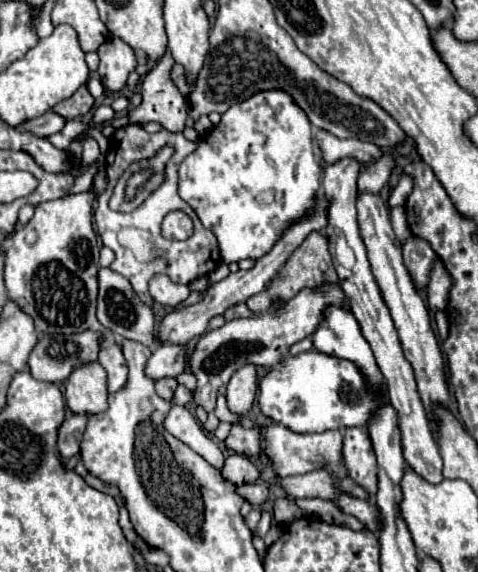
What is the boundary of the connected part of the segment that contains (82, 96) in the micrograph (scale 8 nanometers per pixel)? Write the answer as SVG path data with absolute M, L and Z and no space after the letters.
M84 84L84 86L78 88L78 92L74 92L74 96L66 98L64 102L60 102L60 104L54 108L54 112L64 114L64 118L72 120L72 118L80 118L80 116L88 114L90 108L94 106L94 102L96 102L96 100L92 98L92 94L88 92L88 88L86 88L86 84Z

